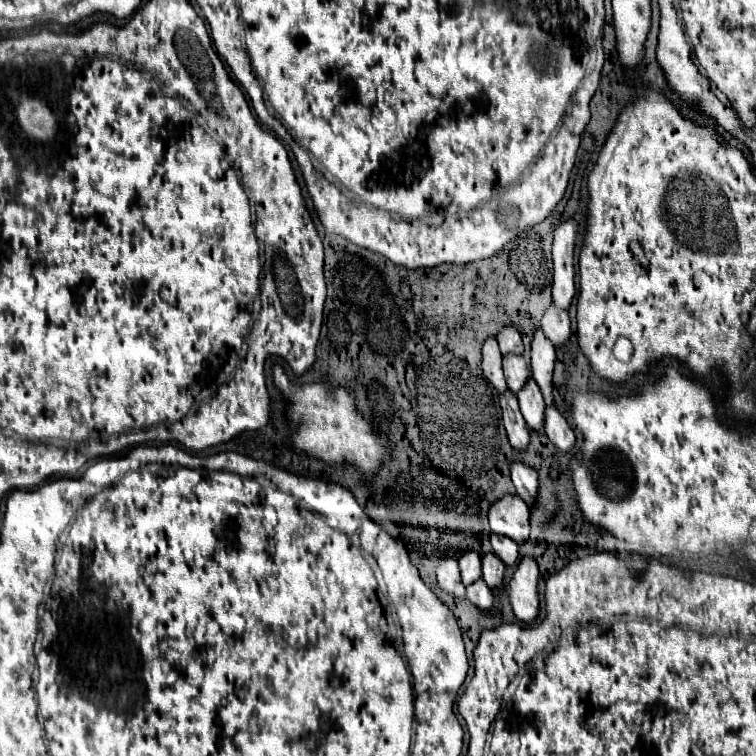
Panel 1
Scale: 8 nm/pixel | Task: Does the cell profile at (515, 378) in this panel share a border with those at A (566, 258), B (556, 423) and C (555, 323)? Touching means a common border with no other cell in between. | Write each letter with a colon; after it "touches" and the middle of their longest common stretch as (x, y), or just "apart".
A: apart
B: apart
C: apart

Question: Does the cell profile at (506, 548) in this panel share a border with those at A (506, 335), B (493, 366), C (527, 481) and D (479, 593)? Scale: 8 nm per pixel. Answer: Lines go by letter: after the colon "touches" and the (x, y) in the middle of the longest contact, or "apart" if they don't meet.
A: apart
B: apart
C: apart
D: apart

